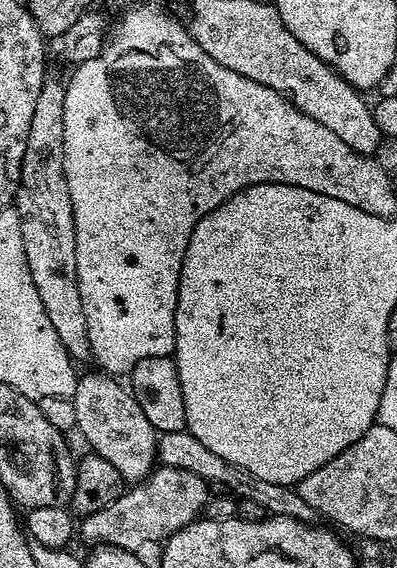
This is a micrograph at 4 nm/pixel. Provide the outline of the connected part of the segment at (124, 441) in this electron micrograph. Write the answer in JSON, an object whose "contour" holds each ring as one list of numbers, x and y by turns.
{"contour":[[94,371,75,383,73,408,77,433,88,441,90,452,108,460,120,472,124,482,147,480,157,465,157,434,126,384,118,385,114,376]]}

